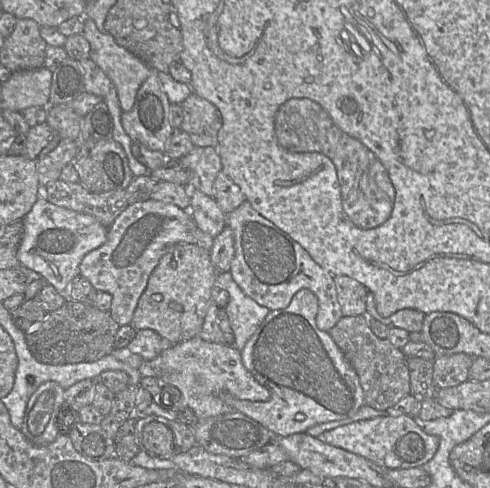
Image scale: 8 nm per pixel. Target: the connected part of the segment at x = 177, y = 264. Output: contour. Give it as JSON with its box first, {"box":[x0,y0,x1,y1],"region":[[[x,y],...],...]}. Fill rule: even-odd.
{"box":[130,244,217,344],"region":[[[196,244],[174,245],[152,272],[130,325],[137,331],[153,330],[168,344],[176,344],[198,336],[212,303],[212,288],[216,285],[217,274],[210,259],[210,251]]]}

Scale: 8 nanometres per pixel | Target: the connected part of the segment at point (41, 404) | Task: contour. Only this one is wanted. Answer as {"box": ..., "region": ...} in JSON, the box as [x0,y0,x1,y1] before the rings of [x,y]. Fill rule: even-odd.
{"box":[21,383,64,446],"region":[[[42,383],[28,400],[21,431],[35,445],[45,446],[59,435],[56,417],[64,403],[64,392],[58,383]]]}

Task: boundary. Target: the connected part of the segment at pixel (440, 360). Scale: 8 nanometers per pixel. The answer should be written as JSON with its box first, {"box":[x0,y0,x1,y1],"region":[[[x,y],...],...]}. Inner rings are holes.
{"box":[433,353,474,389],"region":[[[466,353],[438,356],[433,361],[434,389],[448,388],[468,380],[474,357]]]}

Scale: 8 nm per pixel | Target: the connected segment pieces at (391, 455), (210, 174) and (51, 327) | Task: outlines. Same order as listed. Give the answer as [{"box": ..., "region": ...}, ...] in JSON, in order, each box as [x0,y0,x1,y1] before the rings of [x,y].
[{"box":[320,415,439,469],"region":[[[386,415],[358,420],[323,432],[320,441],[358,454],[387,469],[405,469],[423,466],[439,447],[439,438],[427,434],[416,417]]]},{"box":[179,147,222,197],"region":[[[194,147],[179,161],[191,173],[191,180],[187,187],[200,190],[205,195],[213,197],[214,182],[222,170],[217,147]]]},{"box":[26,300,119,364],"region":[[[67,300],[62,307],[48,313],[37,328],[26,335],[26,343],[33,356],[45,364],[90,363],[112,354],[119,328],[109,311]]]}]

